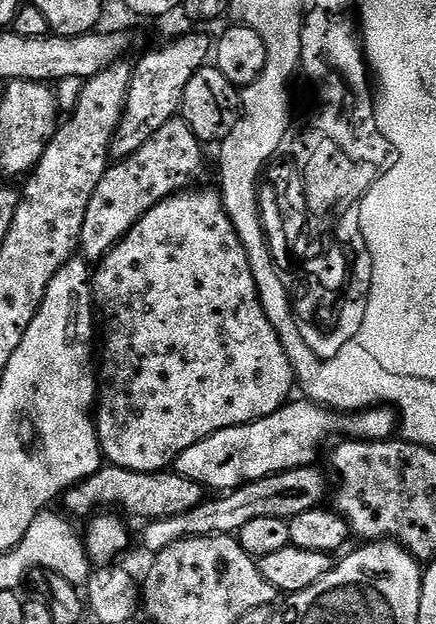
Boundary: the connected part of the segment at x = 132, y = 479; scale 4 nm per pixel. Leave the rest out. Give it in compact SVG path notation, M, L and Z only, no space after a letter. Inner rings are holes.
M112 464L96 470L91 477L76 483L64 494L67 514L75 513L78 517L89 518L99 511L109 510L106 509L109 505L115 505L116 508L123 509L118 510L123 514L131 513L134 517L146 517L145 519L150 521L163 521L166 517L184 515L184 511L192 511L192 507L199 505L202 500L202 486L192 483L192 479L184 479L184 475L173 471L141 473L121 469Z

